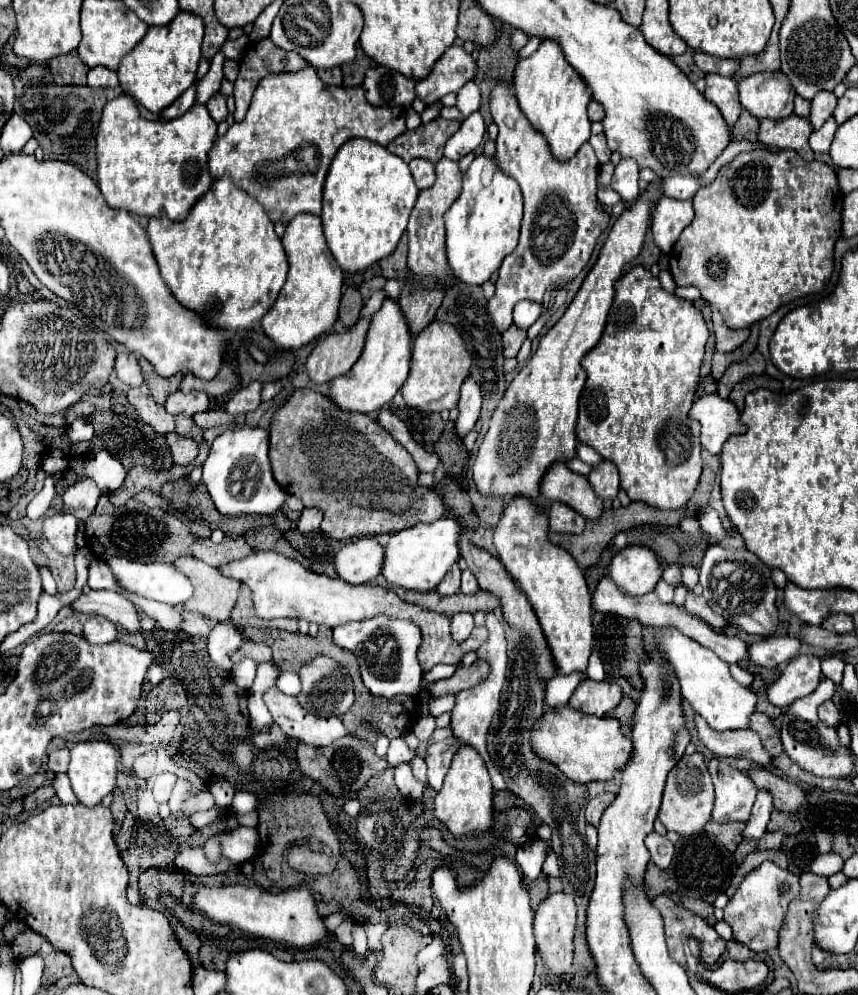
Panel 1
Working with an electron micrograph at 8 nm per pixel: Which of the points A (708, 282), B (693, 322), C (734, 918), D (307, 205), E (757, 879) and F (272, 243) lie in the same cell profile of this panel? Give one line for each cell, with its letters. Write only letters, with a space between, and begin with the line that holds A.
A
B
C E
D
F

